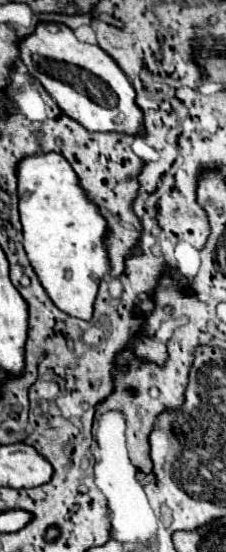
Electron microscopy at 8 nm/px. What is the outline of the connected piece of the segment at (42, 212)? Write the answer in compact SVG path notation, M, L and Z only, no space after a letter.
M42 152L26 156L18 162L16 174L24 250L42 288L62 312L90 320L98 284L108 272L104 218L98 214L96 204L86 198L72 166L60 154Z

